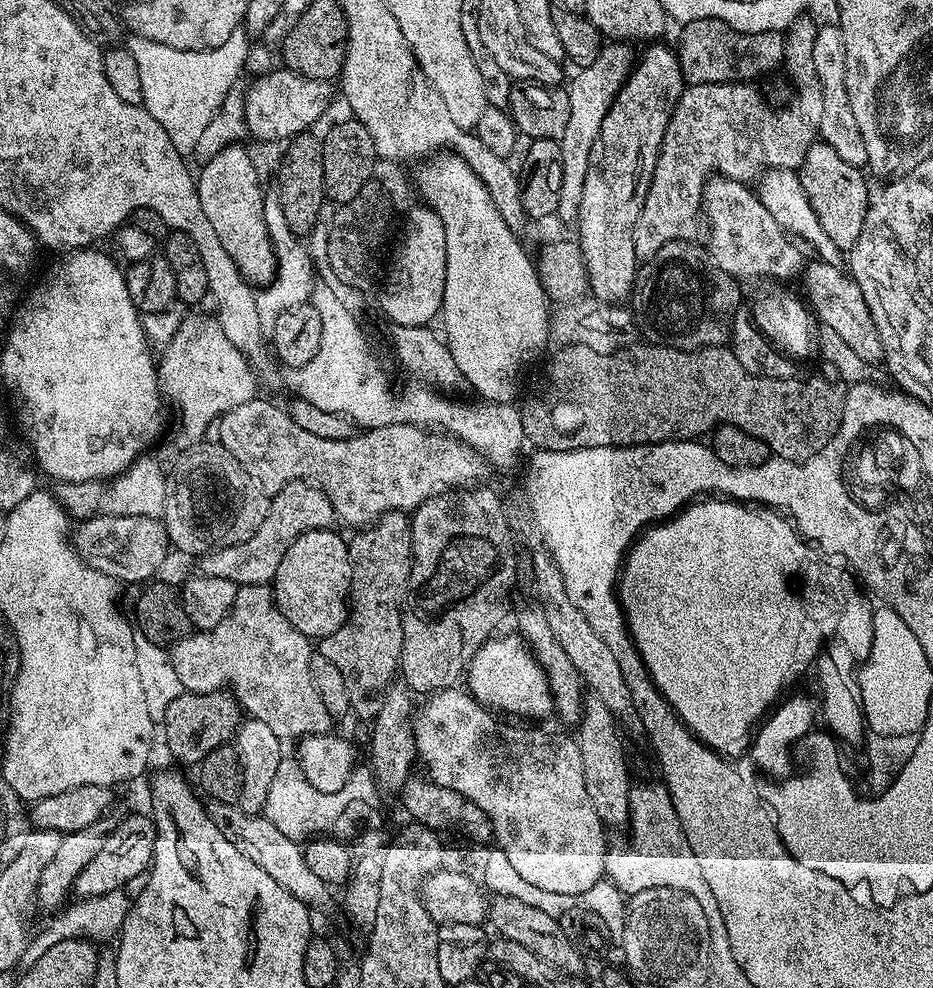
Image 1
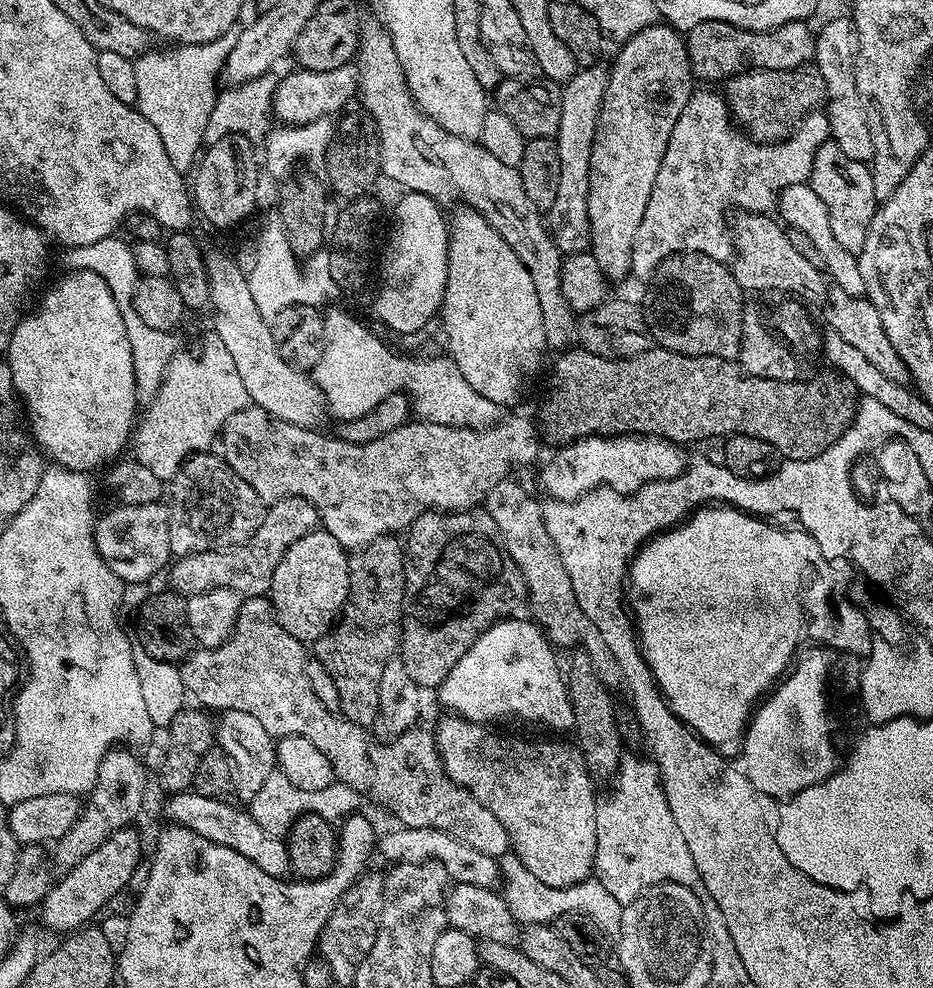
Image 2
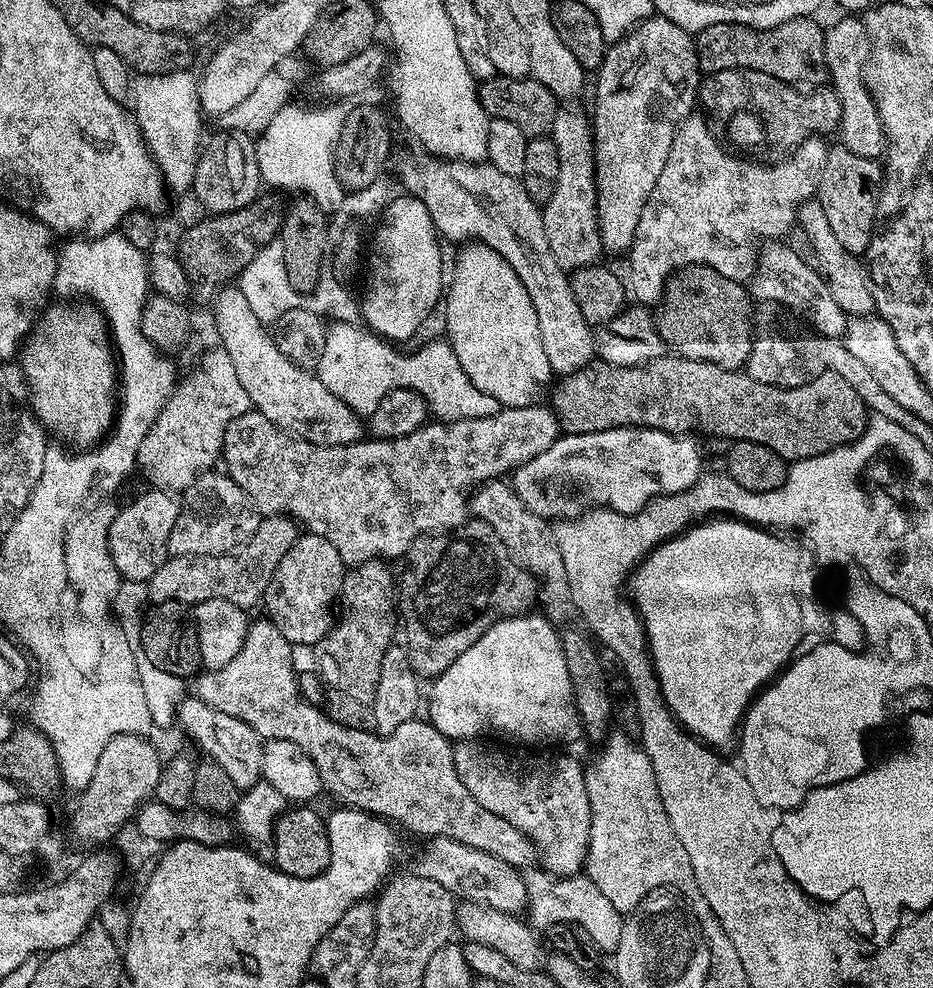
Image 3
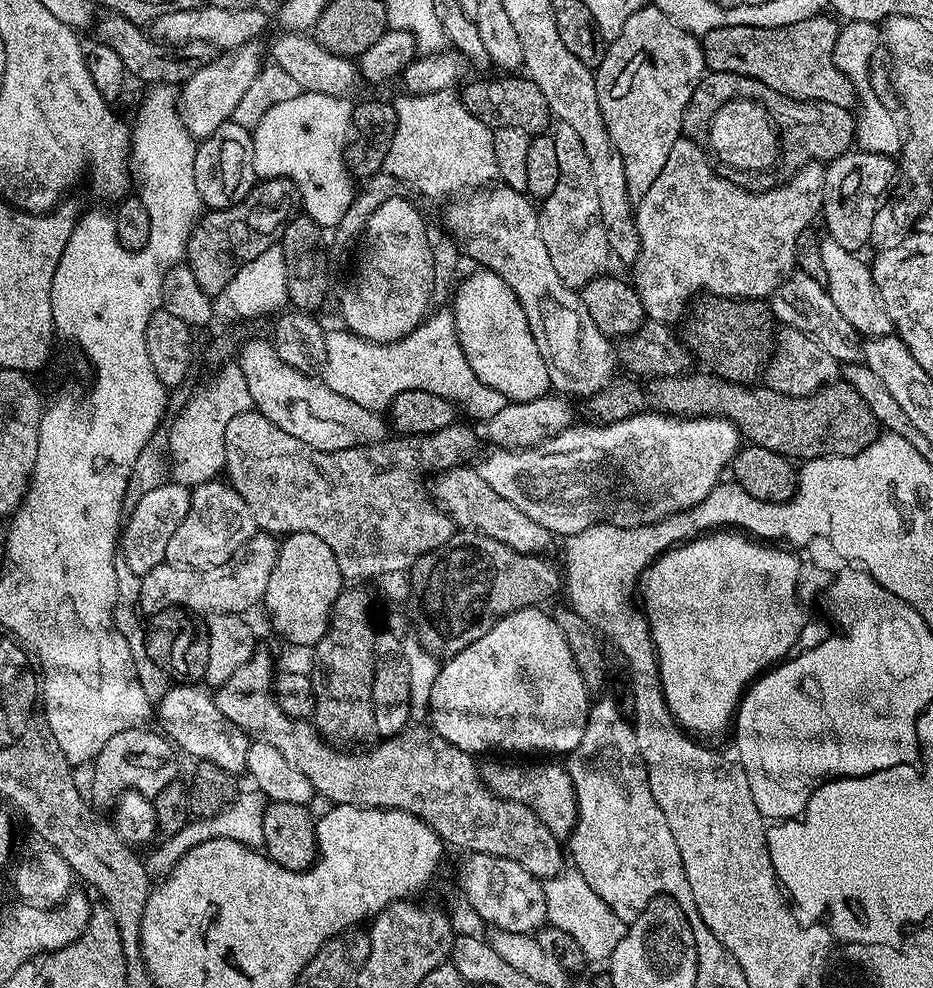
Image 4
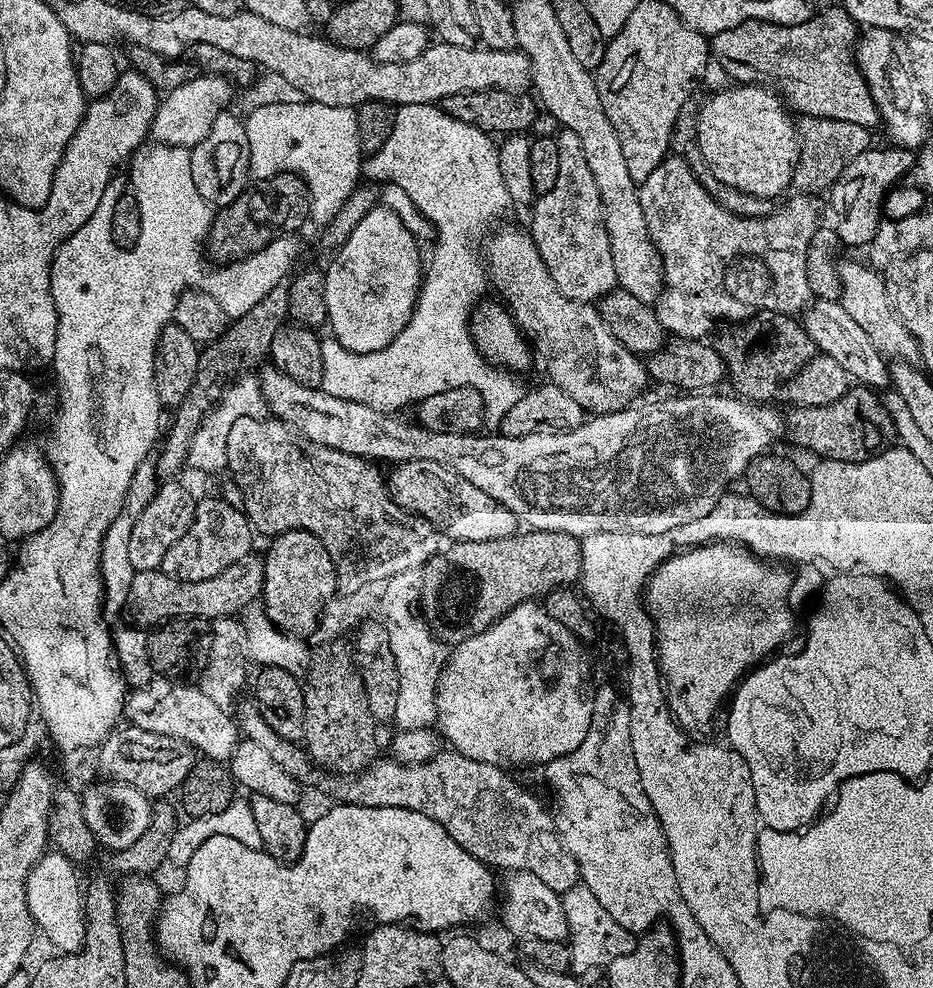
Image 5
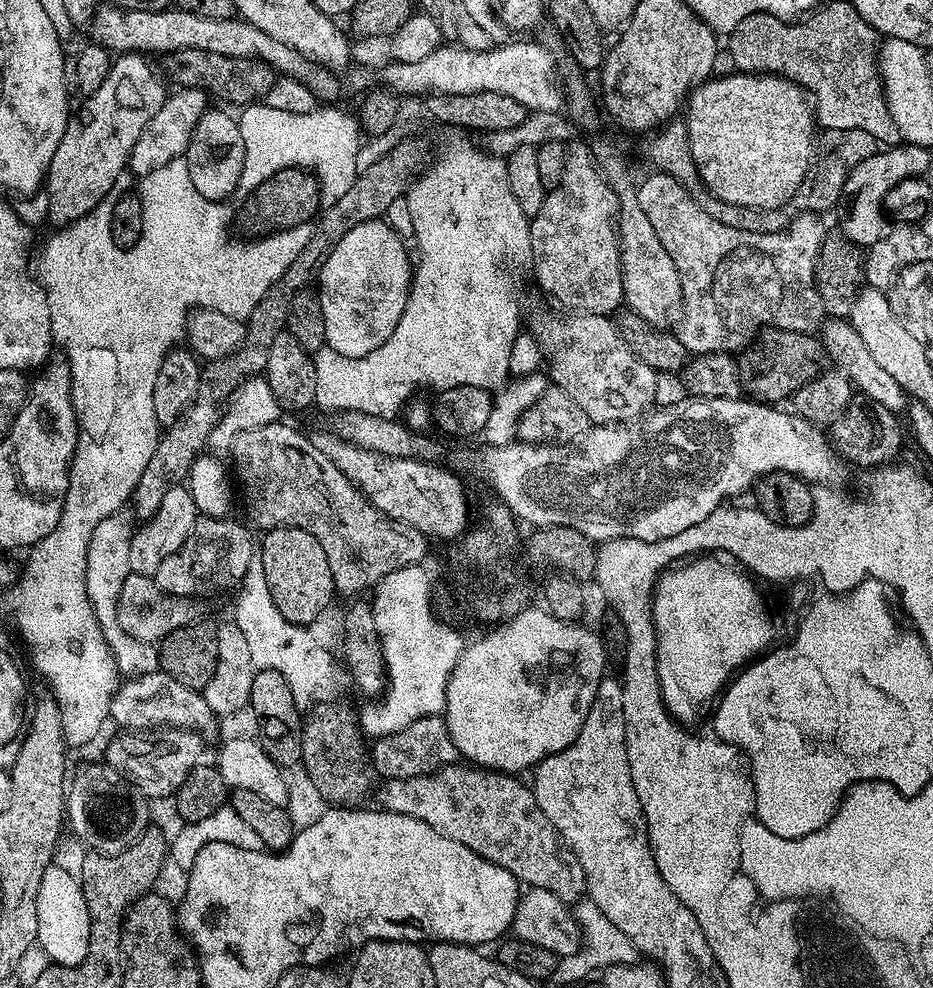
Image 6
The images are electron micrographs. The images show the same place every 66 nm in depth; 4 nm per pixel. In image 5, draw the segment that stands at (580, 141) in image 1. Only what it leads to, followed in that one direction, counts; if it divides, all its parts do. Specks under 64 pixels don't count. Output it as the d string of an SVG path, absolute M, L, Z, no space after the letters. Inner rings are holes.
M560 128L555 138L558 142L558 182L554 182L551 190L539 193L531 205L532 241L538 246L538 254L542 254L542 262L554 286L558 286L563 296L574 302L592 304L617 287L602 198L594 174L590 174L590 166L586 166L582 142L578 142L574 130Z

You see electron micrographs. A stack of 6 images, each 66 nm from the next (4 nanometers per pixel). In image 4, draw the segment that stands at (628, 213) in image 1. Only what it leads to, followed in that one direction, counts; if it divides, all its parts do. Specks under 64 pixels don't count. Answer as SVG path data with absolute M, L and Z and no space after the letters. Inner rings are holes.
M650 2L634 10L626 26L622 26L622 34L605 47L602 62L594 70L598 106L602 110L602 122L606 122L606 134L610 134L610 142L622 158L622 166L626 166L628 196L634 202L638 202L646 190L654 186L654 178L662 174L662 166L666 166L666 158L670 158L670 146L681 139L682 116L687 103L705 73L703 43L693 33L670 22L670 18Z

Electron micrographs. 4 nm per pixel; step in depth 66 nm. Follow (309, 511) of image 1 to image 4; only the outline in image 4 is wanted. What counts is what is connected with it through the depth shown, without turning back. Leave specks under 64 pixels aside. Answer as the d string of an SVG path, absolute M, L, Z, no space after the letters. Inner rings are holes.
M257 531L222 566L213 568L182 568L167 562L154 566L141 580L141 594L138 608L145 614L161 612L163 608L183 608L192 614L215 614L235 612L248 614L252 607L259 605L266 594L270 573L278 558L280 540L275 535Z

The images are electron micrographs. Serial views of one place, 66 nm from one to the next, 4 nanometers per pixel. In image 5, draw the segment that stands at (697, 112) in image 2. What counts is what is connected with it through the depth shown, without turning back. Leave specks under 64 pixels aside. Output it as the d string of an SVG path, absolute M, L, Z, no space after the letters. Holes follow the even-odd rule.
M672 154L665 159L664 163L650 174L650 178L639 181L640 201L642 202L642 214L646 214L646 226L650 230L650 238L660 255L660 264L664 268L664 287L655 301L656 317L664 328L665 333L682 340L704 340L712 332L712 327L719 320L732 320L739 322L753 316L756 312L783 312L785 314L800 314L808 307L813 299L813 294L806 280L806 254L807 247L810 246L811 238L814 237L816 228L822 224L820 212L816 209L816 204L811 195L795 194L787 197L788 204L781 206L777 212L769 211L767 214L757 216L736 216L732 212L725 211L715 195L708 192L700 185L701 177L692 172L690 165L679 154Z

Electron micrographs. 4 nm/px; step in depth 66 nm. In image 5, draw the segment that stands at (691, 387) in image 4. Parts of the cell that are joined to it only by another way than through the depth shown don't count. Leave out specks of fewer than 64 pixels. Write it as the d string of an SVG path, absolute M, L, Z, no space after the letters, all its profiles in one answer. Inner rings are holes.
M852 386L842 398L838 398L833 404L826 406L806 406L805 408L796 406L791 409L788 420L786 416L786 432L788 436L800 448L805 448L808 452L813 452L816 458L825 460L841 460L842 462L862 462L868 460L878 452L883 452L885 448L893 447L896 440L894 422L890 414L884 408L884 401L873 389L863 386Z

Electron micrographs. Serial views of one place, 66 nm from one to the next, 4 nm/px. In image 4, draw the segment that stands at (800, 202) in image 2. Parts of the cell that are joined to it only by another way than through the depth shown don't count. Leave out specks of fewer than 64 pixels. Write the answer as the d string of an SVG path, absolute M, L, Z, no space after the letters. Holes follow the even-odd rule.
M830 238L821 239L820 246L825 271L824 280L830 299L834 301L834 306L838 306L838 311L845 316L846 322L850 322L854 331L859 332L864 338L893 335L892 319L890 314L886 314L884 304L880 301L880 292L872 277L869 261L859 260L861 257L857 253L838 246L838 242Z

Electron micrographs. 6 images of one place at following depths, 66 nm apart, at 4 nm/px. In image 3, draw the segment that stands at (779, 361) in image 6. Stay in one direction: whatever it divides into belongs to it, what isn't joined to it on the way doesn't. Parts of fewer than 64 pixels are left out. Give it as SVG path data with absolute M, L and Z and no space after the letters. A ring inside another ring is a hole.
M692 264L681 268L667 281L664 299L658 305L654 319L656 329L665 345L675 355L685 356L698 362L714 362L726 370L740 370L748 363L752 348L732 350L732 344L752 344L754 316L753 297L741 281L731 280L718 270L705 264Z

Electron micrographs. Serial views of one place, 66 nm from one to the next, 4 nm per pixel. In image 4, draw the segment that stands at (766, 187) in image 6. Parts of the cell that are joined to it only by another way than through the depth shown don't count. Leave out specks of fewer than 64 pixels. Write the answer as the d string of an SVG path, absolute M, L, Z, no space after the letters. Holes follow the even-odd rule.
M731 100L713 116L706 144L715 159L740 172L764 172L776 160L778 133L771 116L756 100Z

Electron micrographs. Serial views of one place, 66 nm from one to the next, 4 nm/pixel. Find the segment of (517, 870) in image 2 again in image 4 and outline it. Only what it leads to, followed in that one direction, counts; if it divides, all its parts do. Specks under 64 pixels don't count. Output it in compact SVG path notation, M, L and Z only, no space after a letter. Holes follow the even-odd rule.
M566 870L556 877L547 877L543 881L547 923L554 928L565 930L577 942L585 959L589 961L611 959L618 943L622 942L627 932L627 923L618 918L618 914L610 909L602 898L598 897L580 872Z

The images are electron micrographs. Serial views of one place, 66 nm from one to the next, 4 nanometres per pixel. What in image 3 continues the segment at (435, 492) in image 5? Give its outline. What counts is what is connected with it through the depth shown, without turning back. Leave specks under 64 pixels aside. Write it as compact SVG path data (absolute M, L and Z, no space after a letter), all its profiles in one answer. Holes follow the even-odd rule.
M500 478L489 480L471 493L470 512L475 519L490 525L508 553L536 577L539 584L539 611L557 626L571 625L577 619L578 613L574 598L570 594L570 582L566 578L562 550L558 550L555 527L544 517L534 514L534 510L530 510L530 506L526 506L526 502L518 498L511 483Z

